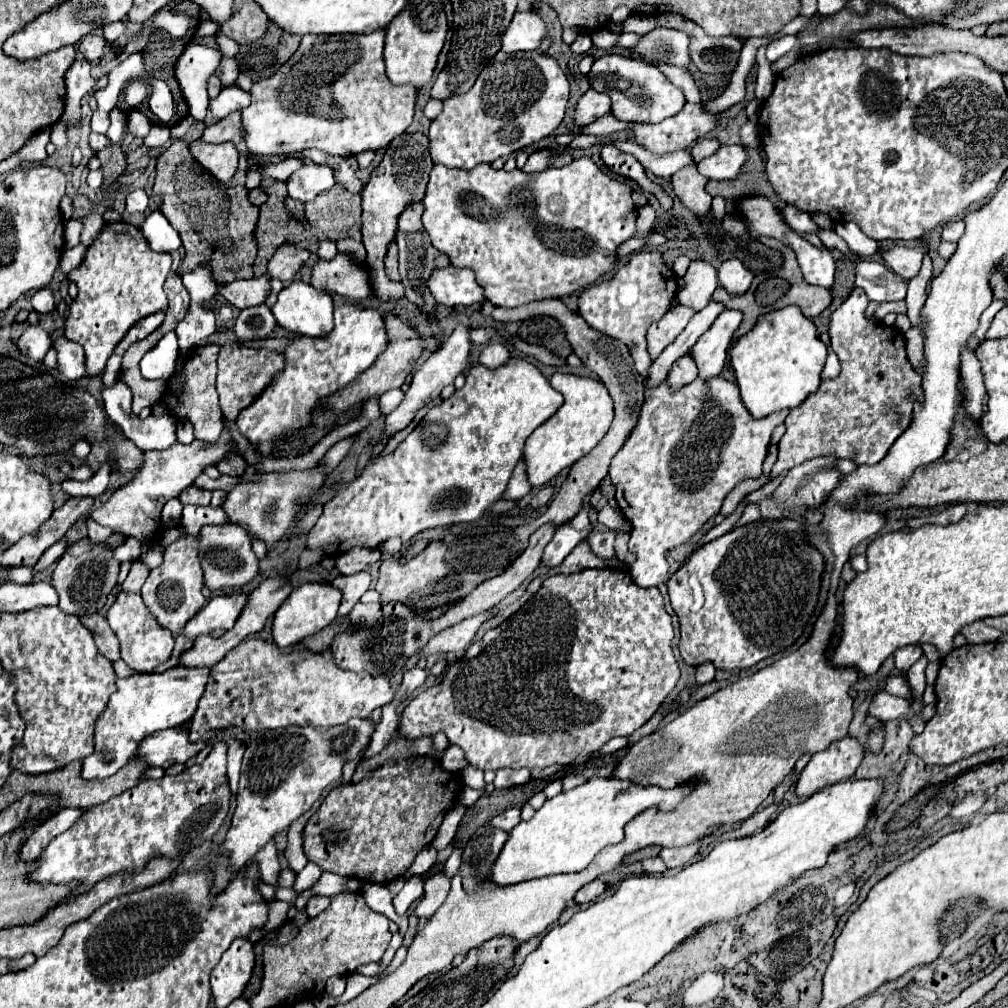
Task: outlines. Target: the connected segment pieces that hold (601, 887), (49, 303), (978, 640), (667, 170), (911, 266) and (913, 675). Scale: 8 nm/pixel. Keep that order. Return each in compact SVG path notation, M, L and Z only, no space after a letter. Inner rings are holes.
M593 880L593 882L585 884L585 888L581 888L581 890L577 892L575 902L577 902L577 904L593 902L599 894L603 894L603 892L605 892L605 888L607 888L607 884L605 884L605 882L601 882L601 880Z
M41 288L37 290L33 296L31 296L31 304L37 312L41 314L49 314L53 308L55 308L55 298L53 298L53 292L51 288Z
M975 622L975 624L961 628L961 634L967 636L969 644L987 644L987 642L995 642L1001 638L1001 632L997 628L989 628L983 622Z
M615 142L615 146L619 146L623 152L629 152L633 156L639 158L639 162L649 168L653 174L669 174L673 176L677 170L681 170L683 166L689 166L693 164L693 158L689 152L675 152L675 154L669 154L669 156L661 156L661 158L653 158L649 154L645 154L645 150L637 148L637 144L627 144L625 142Z
M919 238L920 245L914 248L891 248L891 250L881 250L881 256L885 258L887 266L899 274L905 280L911 280L919 274L921 270L921 253L928 251L929 243L923 238Z
M923 654L911 668L909 668L909 672L907 672L907 680L909 680L909 685L913 690L915 690L915 704L919 704L921 702L921 694L923 694L923 690L925 690L925 668L927 668L927 664L929 664L929 660L927 660L927 656Z

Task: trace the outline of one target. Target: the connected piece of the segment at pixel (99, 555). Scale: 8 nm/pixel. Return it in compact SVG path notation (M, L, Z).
M81 538L81 542L73 542L59 558L53 570L51 586L59 594L59 608L65 614L75 614L75 616L99 612L105 606L113 586L117 584L117 572L119 572L119 564L113 560L111 548L103 544L93 544L89 542L89 538Z

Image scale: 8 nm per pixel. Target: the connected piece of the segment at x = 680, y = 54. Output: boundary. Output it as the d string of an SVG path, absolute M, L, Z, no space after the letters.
M655 28L655 32L643 36L643 40L635 46L635 50L647 58L689 68L687 44L689 44L689 36L685 36L685 32Z

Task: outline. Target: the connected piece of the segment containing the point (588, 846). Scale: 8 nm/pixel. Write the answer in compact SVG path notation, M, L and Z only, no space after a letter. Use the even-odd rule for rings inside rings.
M615 776L589 778L585 784L547 800L531 820L519 822L509 832L509 840L505 842L493 866L491 880L499 886L505 886L551 874L579 872L589 866L591 860L605 846L619 844L625 838L623 830L627 822L631 822L635 816L643 814L649 808L655 808L659 812L671 812L701 784L705 784L703 776L681 782L675 788L639 786L629 780L619 780Z

